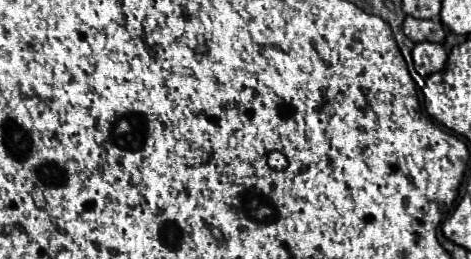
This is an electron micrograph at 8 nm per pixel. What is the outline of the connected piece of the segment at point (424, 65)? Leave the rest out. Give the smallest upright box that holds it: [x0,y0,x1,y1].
[412,43,447,77]

